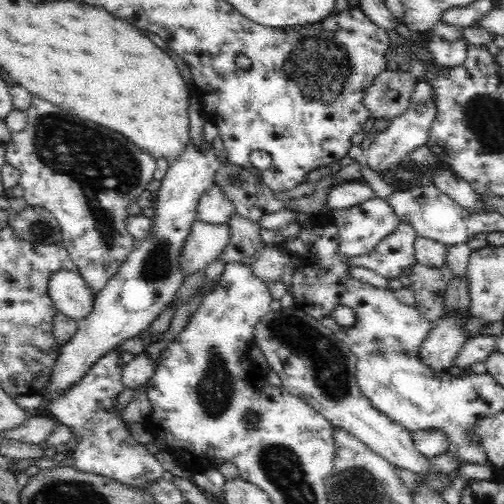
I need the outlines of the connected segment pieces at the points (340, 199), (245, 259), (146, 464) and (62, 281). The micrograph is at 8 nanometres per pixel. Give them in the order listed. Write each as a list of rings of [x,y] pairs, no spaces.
[[[345,182],[328,190],[326,204],[332,212],[334,210],[346,210],[358,206],[374,196],[376,196],[375,192],[366,182],[362,184]]]
[[[234,212],[228,225],[231,226],[232,239],[218,257],[226,260],[229,266],[234,263],[252,266],[258,260],[258,252],[262,252],[265,246],[260,224]]]
[[[115,349],[101,356],[75,383],[65,389],[60,389],[53,397],[48,398],[48,410],[55,416],[58,425],[66,425],[77,440],[76,448],[70,453],[69,462],[80,471],[100,474],[107,478],[112,478],[117,482],[129,485],[134,488],[142,488],[148,482],[160,480],[165,472],[155,457],[150,455],[144,444],[137,442],[129,430],[128,422],[124,422],[121,416],[121,409],[115,405],[114,401],[124,388],[121,381],[120,355],[122,351]]]
[[[60,269],[51,272],[47,287],[48,294],[50,295],[55,308],[74,320],[82,320],[92,308],[95,295],[89,292],[82,277],[77,273],[77,271],[74,271],[74,269]]]

